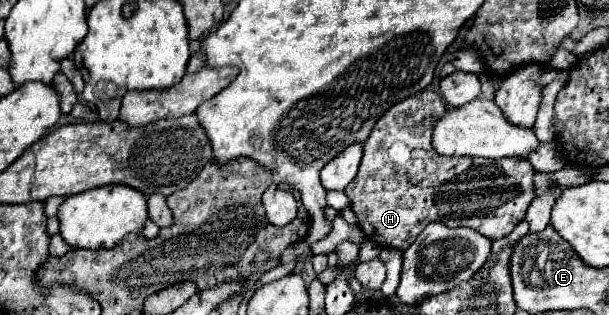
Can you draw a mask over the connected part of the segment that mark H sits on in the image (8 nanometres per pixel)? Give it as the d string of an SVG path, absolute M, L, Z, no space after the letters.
M423 90L421 94L405 98L405 102L397 102L397 106L391 106L391 110L377 120L377 126L369 134L369 140L365 140L363 144L361 168L353 178L353 182L345 188L345 194L351 200L351 210L357 216L359 228L365 232L367 238L375 240L383 248L407 250L429 222L441 222L449 228L469 226L479 234L497 240L511 234L511 230L525 218L527 206L535 198L533 192L535 172L529 160L439 156L433 150L432 132L435 122L443 118L445 112L447 106L439 98L439 94Z

